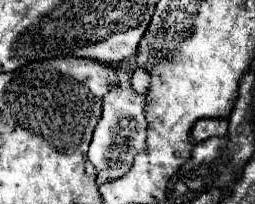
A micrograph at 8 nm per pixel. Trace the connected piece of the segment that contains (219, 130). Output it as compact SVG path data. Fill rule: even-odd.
M202 118L192 126L192 138L202 142L212 136L226 136L228 132L228 118Z

